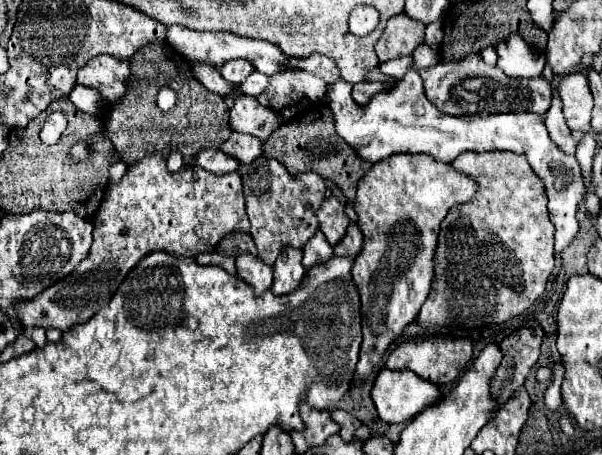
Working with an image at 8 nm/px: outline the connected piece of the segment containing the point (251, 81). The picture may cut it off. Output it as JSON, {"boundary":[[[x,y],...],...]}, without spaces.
{"boundary":[[[255,70],[255,72],[239,86],[239,92],[257,96],[257,94],[261,94],[261,90],[265,90],[265,82],[269,82],[269,78],[267,78],[265,74],[261,74],[261,72]]]}

